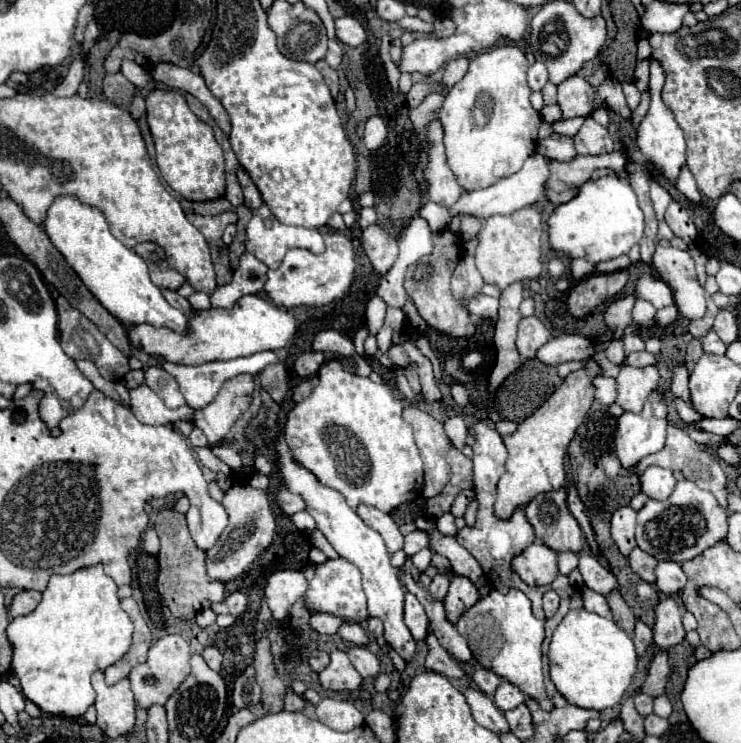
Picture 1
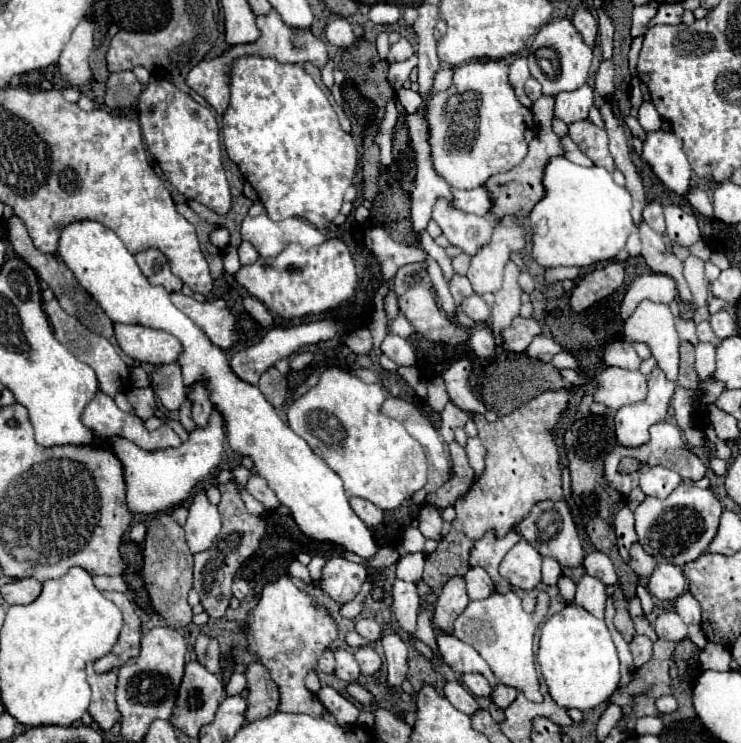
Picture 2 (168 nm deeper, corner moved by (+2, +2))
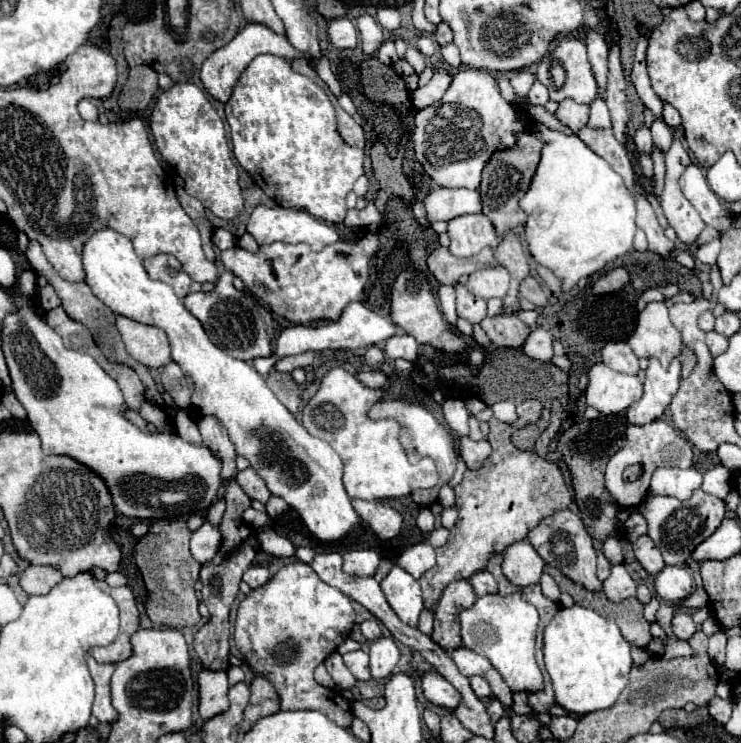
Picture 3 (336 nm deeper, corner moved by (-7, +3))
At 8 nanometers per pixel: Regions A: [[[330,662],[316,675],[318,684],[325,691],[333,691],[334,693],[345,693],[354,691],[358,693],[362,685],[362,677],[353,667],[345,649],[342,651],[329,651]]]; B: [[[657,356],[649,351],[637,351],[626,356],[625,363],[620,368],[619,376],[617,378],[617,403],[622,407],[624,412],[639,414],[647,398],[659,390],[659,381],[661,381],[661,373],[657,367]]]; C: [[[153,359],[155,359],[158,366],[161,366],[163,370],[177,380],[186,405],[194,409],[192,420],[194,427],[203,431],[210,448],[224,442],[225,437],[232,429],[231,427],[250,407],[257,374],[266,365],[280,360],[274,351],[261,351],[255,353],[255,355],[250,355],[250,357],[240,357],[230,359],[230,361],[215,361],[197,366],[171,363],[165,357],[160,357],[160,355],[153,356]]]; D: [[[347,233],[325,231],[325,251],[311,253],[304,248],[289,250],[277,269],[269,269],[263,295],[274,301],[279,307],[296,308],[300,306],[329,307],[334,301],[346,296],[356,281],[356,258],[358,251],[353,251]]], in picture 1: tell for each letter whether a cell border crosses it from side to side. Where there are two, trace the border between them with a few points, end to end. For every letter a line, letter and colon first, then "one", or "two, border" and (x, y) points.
A: one
B: two, border (624, 365), (636, 367), (653, 366)
C: two, border (254, 377), (249, 373), (240, 373), (232, 377), (224, 383), (213, 400), (194, 410)
D: one

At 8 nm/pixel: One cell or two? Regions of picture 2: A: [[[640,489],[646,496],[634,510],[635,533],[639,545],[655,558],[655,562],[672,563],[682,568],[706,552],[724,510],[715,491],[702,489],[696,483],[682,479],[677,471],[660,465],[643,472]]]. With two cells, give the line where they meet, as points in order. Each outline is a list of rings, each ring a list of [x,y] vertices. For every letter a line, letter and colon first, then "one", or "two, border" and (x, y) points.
A: two, border (684, 480), (665, 498), (646, 496)

